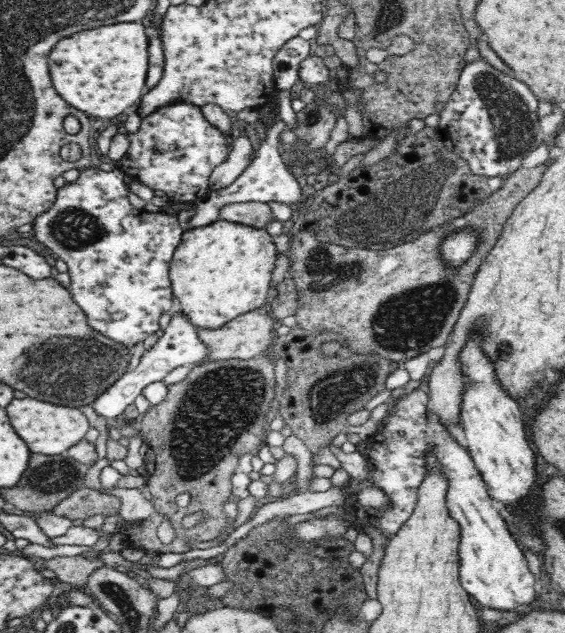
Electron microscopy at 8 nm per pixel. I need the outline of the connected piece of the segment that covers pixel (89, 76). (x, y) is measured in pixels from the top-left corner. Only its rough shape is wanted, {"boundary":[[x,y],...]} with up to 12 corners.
{"boundary":[[101,26],[49,54],[55,90],[92,119],[143,94],[145,26]]}

